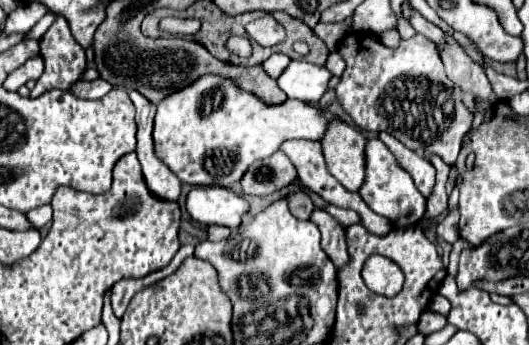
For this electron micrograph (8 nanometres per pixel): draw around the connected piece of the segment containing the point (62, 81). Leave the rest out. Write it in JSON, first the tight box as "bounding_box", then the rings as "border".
{"bounding_box":[31,17,85,97],"border":[[[57,17],[53,27],[49,27],[39,39],[41,57],[45,61],[45,71],[37,79],[37,85],[31,89],[31,97],[39,97],[49,89],[69,89],[85,69],[85,49],[73,39],[67,21]]]}

